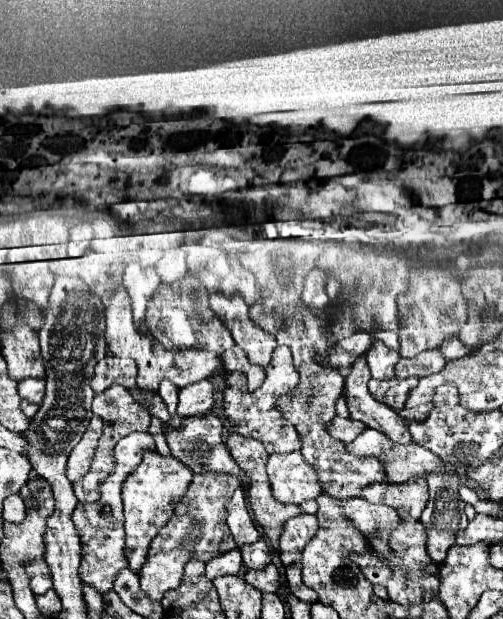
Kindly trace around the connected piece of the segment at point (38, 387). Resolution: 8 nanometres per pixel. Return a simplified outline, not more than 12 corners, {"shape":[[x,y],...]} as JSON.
{"shape":[[27,378],[17,386],[19,396],[41,404],[45,382]]}

